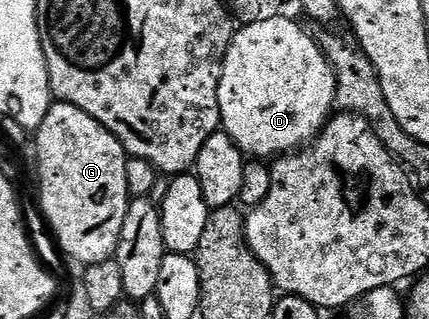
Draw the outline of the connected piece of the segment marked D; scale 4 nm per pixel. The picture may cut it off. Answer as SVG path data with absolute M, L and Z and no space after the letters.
M285 16L274 19L262 20L260 23L250 23L241 25L232 35L232 43L226 52L226 60L222 68L222 76L218 84L218 104L220 105L220 120L223 133L229 134L239 150L244 151L245 155L251 156L256 160L268 160L273 156L295 152L305 144L311 143L312 139L324 129L330 115L333 113L336 105L337 84L335 72L327 60L327 57L320 50L319 44L312 38L307 29L303 30L299 26L296 18L287 18Z

